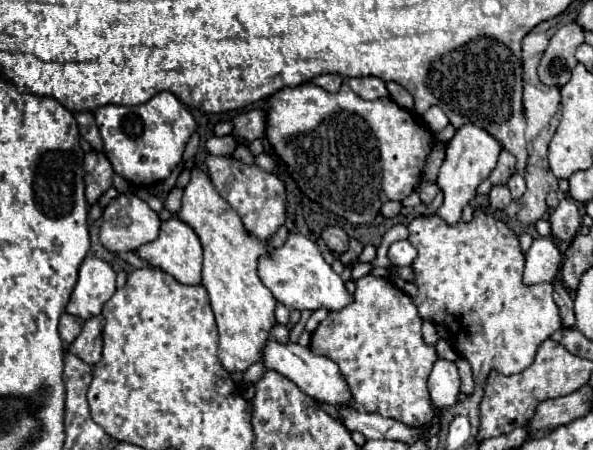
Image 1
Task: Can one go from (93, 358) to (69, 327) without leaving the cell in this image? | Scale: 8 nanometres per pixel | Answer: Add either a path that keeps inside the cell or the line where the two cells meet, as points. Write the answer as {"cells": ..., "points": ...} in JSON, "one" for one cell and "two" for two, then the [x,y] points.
{"cells":"two","points":[[68,346],[71,345],[77,339],[77,336],[79,336],[80,331],[84,326],[84,321]]}

